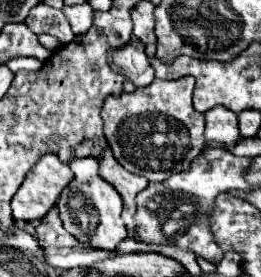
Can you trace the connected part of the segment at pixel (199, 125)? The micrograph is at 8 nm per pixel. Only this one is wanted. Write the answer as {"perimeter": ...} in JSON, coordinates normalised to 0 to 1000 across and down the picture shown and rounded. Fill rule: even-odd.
{"perimeter":[[[728,271],[628,292],[590,285],[567,314],[521,314],[506,336],[460,336],[460,343],[414,343],[391,386],[391,430],[398,430],[398,487],[421,516],[421,538],[437,552],[437,574],[498,625],[544,632],[567,653],[628,653],[644,632],[713,617],[736,588],[736,574],[782,538],[782,415],[751,408],[736,386],[736,314],[743,285]]]}

